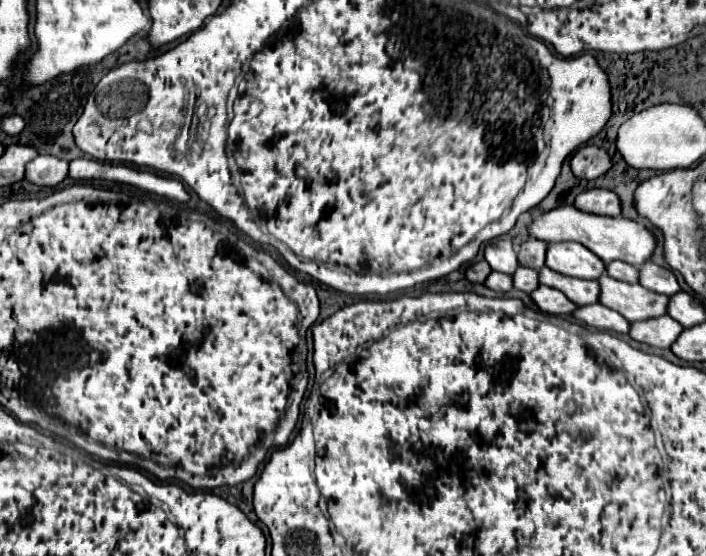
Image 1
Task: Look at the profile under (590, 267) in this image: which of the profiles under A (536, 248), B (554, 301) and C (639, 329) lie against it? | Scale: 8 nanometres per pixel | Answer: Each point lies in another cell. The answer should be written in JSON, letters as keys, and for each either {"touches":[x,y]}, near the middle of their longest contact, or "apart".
{"A":{"touches":[545,254]},"B":"apart","C":"apart"}

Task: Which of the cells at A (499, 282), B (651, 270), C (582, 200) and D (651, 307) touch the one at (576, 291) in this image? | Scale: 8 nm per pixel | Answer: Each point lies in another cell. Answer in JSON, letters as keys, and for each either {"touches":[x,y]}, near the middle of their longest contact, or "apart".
{"A":"apart","B":"apart","C":"apart","D":{"touches":[599,290]}}

